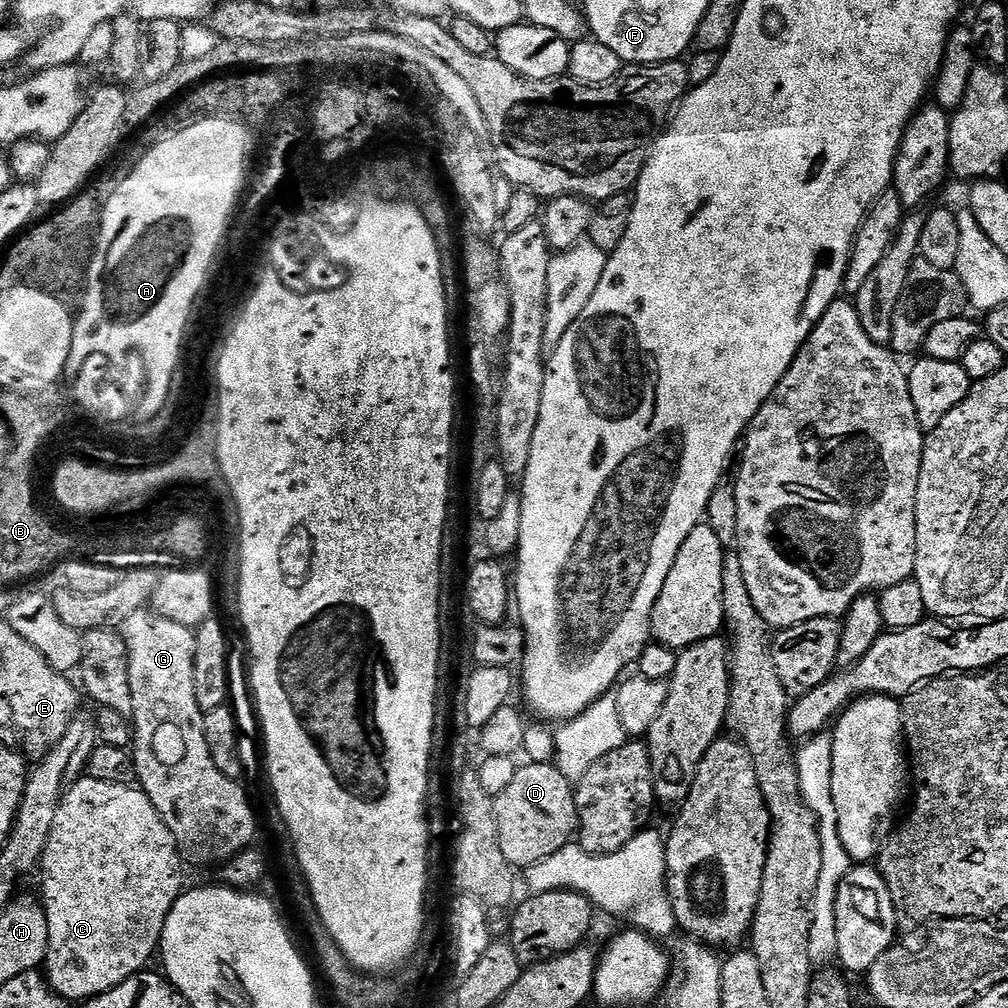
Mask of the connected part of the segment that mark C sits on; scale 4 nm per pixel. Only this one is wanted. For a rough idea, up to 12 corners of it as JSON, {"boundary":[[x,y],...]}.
{"boundary":[[81,778],[38,865],[42,975],[83,1002],[149,967],[182,893],[139,786]]}

